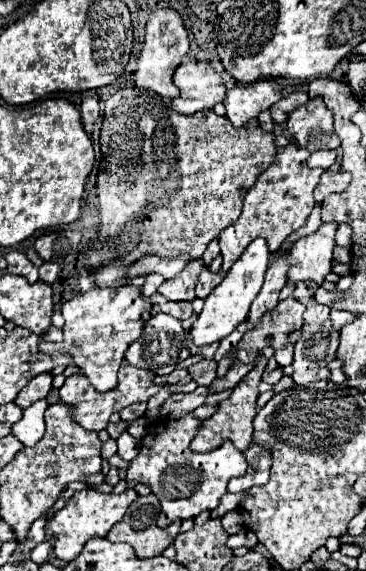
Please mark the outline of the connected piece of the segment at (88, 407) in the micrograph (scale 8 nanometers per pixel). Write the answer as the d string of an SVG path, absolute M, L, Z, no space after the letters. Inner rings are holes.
M123 364L118 371L118 384L105 392L105 394L99 394L91 384L89 380L83 376L83 374L73 374L65 380L63 388L59 390L59 402L65 402L65 404L71 404L73 410L71 410L71 416L73 420L77 420L79 426L83 426L85 430L105 430L107 424L109 424L109 416L113 412L121 412L123 408L135 404L135 402L147 402L153 394L157 394L161 390L161 386L153 384L153 378L155 374L151 370L145 370L145 368L133 368L129 364Z

